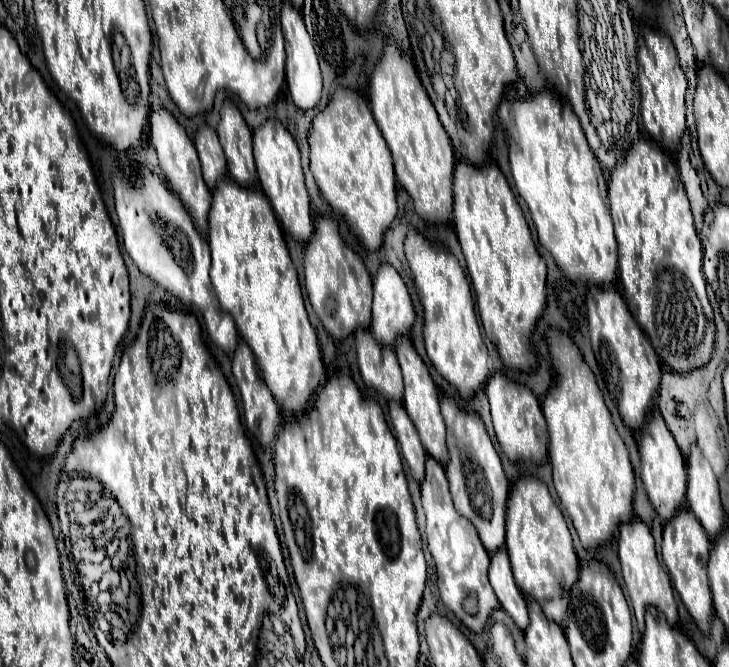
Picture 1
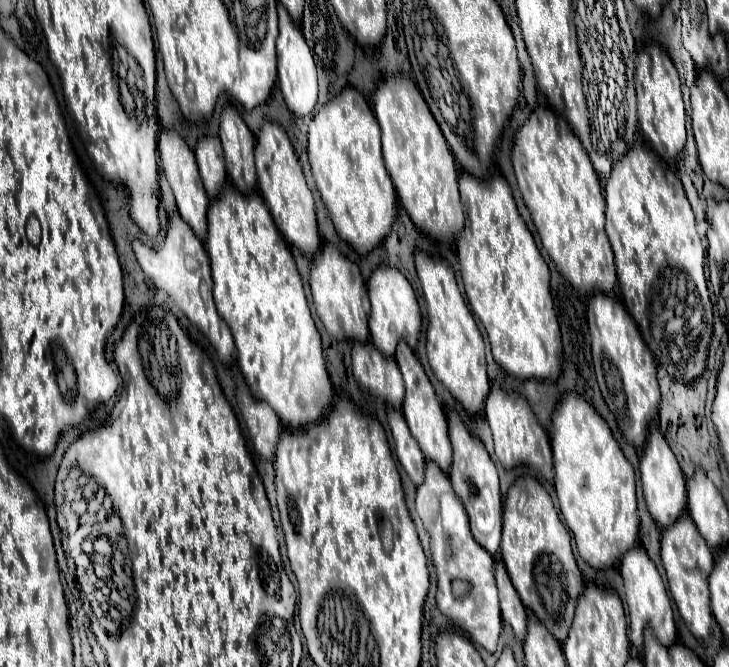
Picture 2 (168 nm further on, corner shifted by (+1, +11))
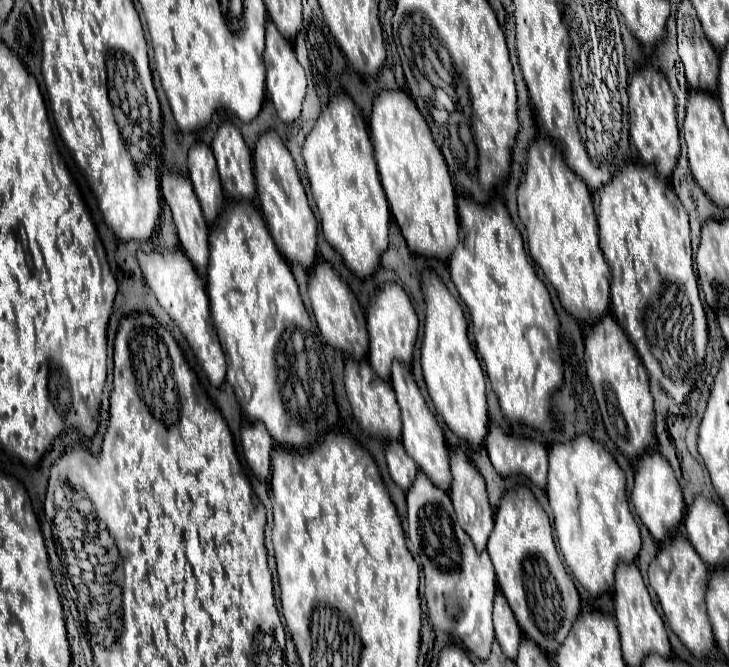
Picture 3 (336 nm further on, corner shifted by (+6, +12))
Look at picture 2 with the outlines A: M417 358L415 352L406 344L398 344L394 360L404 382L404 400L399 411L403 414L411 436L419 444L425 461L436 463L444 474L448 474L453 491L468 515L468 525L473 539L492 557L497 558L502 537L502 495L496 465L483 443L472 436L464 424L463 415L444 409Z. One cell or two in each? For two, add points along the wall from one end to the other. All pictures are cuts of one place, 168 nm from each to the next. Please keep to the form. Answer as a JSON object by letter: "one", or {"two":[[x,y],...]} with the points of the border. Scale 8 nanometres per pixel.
{"A":{"two":[[447,411],[445,414],[447,434],[451,443],[451,464],[448,473]]}}

